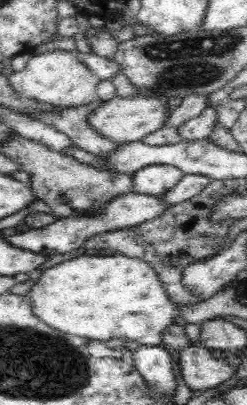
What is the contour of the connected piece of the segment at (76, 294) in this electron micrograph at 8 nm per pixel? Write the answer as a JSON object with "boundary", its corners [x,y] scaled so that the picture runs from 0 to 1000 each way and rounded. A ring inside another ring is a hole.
{"boundary":[[[494,625],[457,632],[320,632],[231,652],[170,672],[158,691],[113,723],[134,778],[223,815],[263,825],[332,830],[368,840],[425,844],[453,835],[510,842],[547,840],[571,852],[656,852],[656,825],[709,785],[733,778],[725,753],[676,728],[636,669],[595,647],[526,637]]]}

